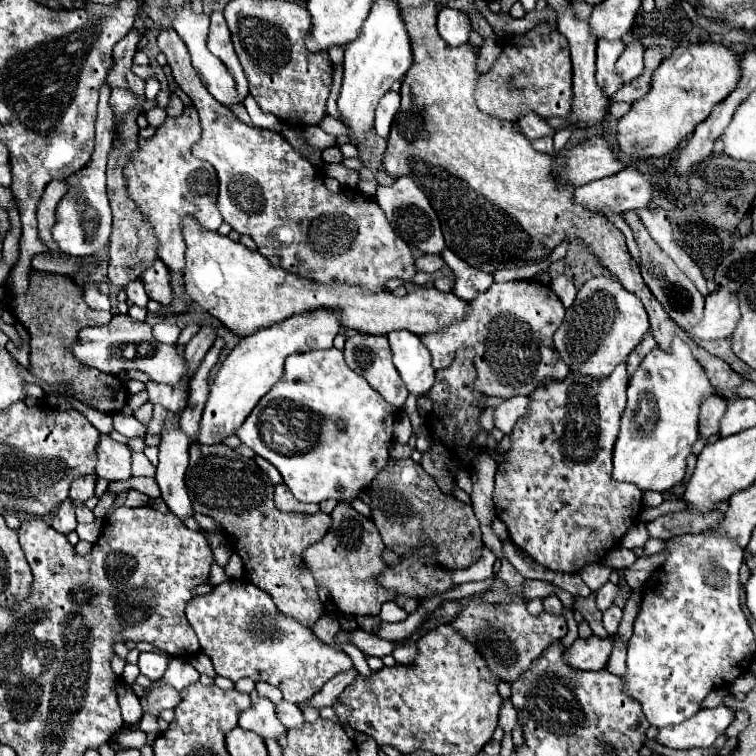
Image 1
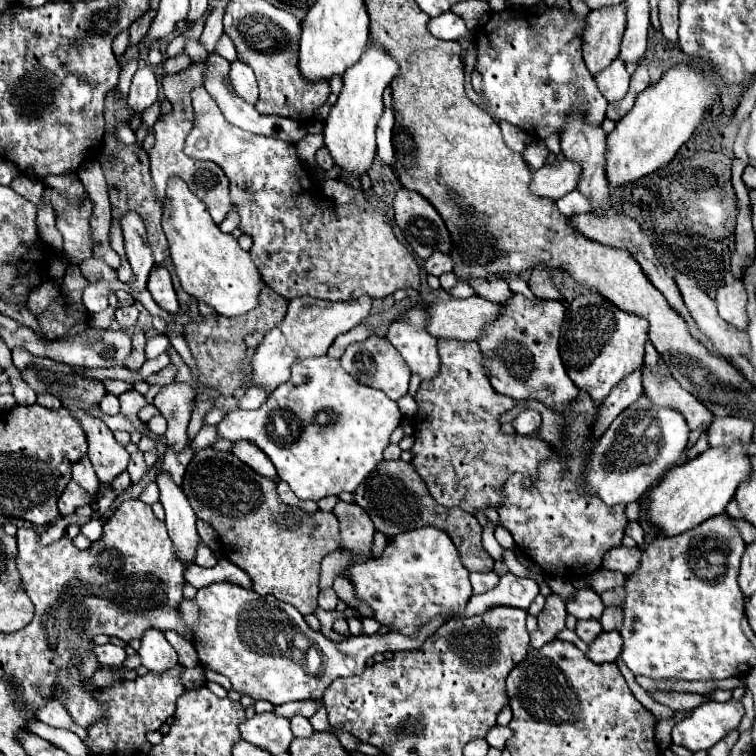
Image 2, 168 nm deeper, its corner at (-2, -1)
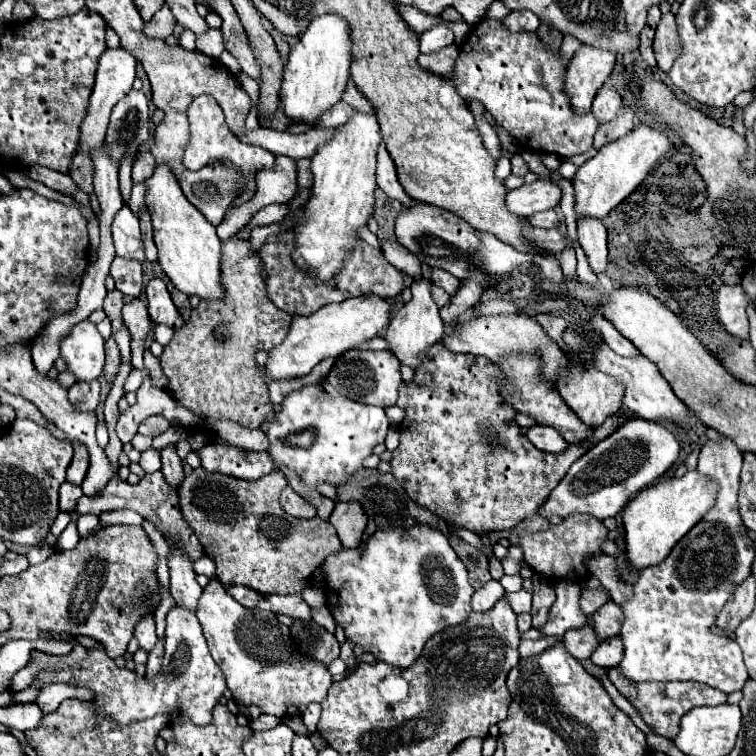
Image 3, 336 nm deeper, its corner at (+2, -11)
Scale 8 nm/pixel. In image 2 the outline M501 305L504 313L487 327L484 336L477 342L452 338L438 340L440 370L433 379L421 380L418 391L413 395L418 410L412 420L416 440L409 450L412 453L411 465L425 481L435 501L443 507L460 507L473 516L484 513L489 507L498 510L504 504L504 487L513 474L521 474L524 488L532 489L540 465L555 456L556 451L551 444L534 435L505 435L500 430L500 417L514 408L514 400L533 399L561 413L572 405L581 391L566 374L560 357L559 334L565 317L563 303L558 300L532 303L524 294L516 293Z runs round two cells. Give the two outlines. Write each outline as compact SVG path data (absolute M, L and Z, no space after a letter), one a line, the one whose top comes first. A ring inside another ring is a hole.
M516 293L501 305L504 313L477 340L492 388L515 401L533 399L556 413L564 412L581 390L566 374L560 357L559 334L565 317L563 303L558 300L532 303L524 294Z
M442 338L438 340L437 349L441 360L438 374L436 374L436 376L434 376L431 380L421 380L421 385L418 391L416 391L416 394L413 395L413 399L418 405L418 410L416 414L414 414L414 418L412 420L414 427L413 435L416 440L414 441L414 445L412 445L412 449L409 450L410 453L412 453L411 465L413 465L418 475L420 475L420 478L425 481L426 488L428 489L430 495L432 495L435 501L440 503L440 505L443 505L443 507L460 507L460 509L467 511L467 513L471 513L473 516L484 513L485 509L488 509L489 507L493 507L493 509L498 510L499 507L504 504L504 487L507 481L510 480L511 475L521 474L523 477L524 488L532 489L536 482L536 476L540 465L545 461L548 461L548 459L552 458L552 456L555 456L556 451L550 443L542 441L542 439L539 439L534 435L522 436L519 433L505 435L500 430L500 417L502 417L503 413L508 413L508 411L512 410L515 406L515 402L512 398L504 396L504 394L497 393L497 391L492 388L492 384L490 384L488 376L486 376L485 373L482 350L480 350L478 342Z

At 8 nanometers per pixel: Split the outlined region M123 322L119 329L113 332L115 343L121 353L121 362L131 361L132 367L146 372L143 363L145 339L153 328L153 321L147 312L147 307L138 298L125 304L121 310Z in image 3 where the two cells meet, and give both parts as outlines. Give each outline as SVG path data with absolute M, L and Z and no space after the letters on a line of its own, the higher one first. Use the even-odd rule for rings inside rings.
M135 298L131 303L125 304L121 310L121 316L131 333L130 361L132 367L146 372L142 359L145 351L145 339L149 330L153 328L153 321L150 320L147 307L140 299Z
M122 322L120 328L113 332L113 336L121 353L121 362L129 362L131 360L131 333L125 322Z

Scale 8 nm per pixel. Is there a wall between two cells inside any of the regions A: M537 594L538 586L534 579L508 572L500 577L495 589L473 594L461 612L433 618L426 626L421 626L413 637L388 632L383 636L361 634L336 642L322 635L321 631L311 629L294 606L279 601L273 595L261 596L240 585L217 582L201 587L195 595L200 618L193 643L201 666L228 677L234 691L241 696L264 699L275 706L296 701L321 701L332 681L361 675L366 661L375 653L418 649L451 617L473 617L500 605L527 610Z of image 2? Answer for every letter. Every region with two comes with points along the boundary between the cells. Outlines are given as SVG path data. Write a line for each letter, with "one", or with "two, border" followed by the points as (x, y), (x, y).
A: one

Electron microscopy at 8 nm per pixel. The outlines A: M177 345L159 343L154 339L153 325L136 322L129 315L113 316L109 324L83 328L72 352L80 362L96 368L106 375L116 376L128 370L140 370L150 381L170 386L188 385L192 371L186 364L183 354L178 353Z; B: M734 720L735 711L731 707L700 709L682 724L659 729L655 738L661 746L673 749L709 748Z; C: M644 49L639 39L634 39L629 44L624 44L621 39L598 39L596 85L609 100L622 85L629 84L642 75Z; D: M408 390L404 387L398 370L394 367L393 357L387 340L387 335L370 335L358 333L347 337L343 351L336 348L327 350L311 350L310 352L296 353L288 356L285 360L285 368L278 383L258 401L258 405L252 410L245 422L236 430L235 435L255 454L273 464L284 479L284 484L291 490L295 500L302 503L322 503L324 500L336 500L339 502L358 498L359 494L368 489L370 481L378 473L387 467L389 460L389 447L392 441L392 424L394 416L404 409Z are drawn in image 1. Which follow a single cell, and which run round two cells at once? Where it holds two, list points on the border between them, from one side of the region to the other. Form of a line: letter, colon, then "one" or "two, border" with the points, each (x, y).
A: one
B: one
C: two, border (626, 44), (614, 65), (616, 73), (623, 84)
D: two, border (343, 351), (345, 363), (361, 375), (399, 412)

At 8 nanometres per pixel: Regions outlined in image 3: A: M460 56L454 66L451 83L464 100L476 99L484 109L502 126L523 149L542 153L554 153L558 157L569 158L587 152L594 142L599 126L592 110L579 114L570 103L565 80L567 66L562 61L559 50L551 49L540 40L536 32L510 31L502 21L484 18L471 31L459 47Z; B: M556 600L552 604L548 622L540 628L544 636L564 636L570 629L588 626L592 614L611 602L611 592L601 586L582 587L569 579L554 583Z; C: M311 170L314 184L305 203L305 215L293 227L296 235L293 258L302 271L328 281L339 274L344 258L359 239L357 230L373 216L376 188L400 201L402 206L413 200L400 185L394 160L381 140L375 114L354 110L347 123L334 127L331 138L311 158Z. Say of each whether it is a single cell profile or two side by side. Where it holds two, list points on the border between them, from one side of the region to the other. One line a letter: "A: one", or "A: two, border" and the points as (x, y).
A: one
B: two, border (582, 587), (580, 589), (579, 606), (589, 617)
C: two, border (381, 140), (376, 150), (376, 167), (374, 171), (377, 187)

